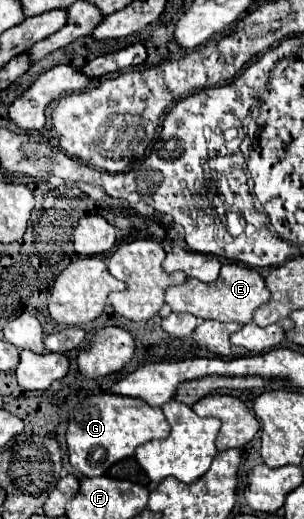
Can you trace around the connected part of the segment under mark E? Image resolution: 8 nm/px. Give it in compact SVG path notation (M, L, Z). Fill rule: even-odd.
M224 264L220 276L212 284L188 278L184 284L170 286L166 290L166 304L172 308L172 312L188 312L204 320L222 320L222 322L240 322L240 324L252 322L254 310L262 306L268 298L270 294L264 284L264 278L256 270L238 264Z

